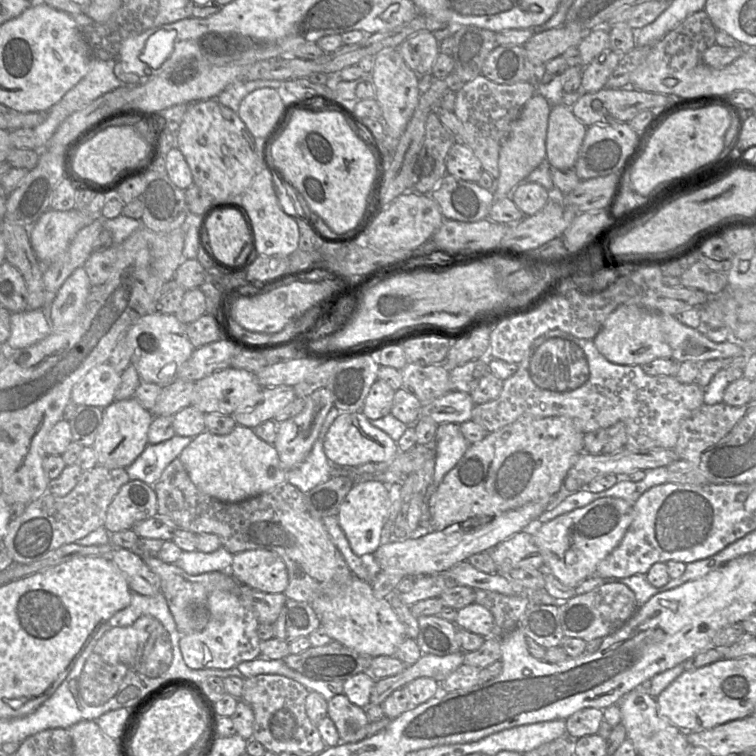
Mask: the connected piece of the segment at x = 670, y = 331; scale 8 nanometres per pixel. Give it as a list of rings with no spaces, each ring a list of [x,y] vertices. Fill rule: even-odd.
[[[620,305],[605,319],[593,342],[601,355],[617,365],[643,365],[655,359],[672,359],[679,363],[745,355],[734,339],[722,343],[709,340],[703,329],[680,323],[673,315],[651,312],[636,305]]]

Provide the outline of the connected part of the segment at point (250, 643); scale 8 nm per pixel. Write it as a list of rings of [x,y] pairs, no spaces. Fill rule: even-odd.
[[[214,591],[208,597],[209,622],[200,632],[182,635],[179,647],[186,665],[191,669],[221,669],[237,667],[241,662],[261,656],[256,615],[247,609],[236,595]]]

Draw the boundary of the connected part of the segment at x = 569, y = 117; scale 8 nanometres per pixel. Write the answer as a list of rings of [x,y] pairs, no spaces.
[[[564,105],[551,107],[546,135],[546,161],[557,169],[573,168],[587,127]]]

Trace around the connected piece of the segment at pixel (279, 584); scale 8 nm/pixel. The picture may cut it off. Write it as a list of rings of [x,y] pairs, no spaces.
[[[264,549],[234,554],[229,569],[241,584],[265,593],[284,593],[288,586],[288,572],[282,558]]]

